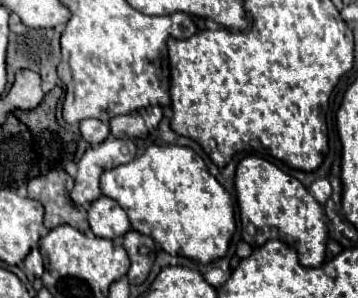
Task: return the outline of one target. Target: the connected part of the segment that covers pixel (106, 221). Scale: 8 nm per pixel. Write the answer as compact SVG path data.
M100 196L88 210L88 222L96 236L118 238L130 230L130 220L120 204L108 196Z

